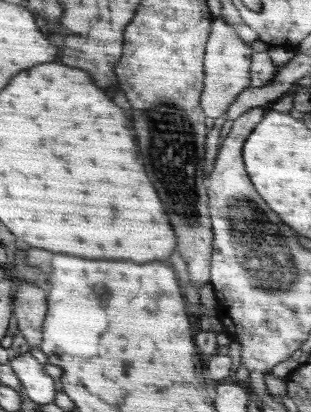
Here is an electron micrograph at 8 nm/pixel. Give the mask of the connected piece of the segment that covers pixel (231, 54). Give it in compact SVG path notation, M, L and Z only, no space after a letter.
M218 17L213 22L212 35L208 38L207 55L204 57L204 90L200 96L200 104L203 106L205 115L211 118L218 119L219 116L228 112L229 107L233 102L236 102L237 95L241 94L245 88L250 86L252 82L252 73L249 72L249 67L252 66L251 45L246 44L237 36L235 28L231 28L222 17Z

